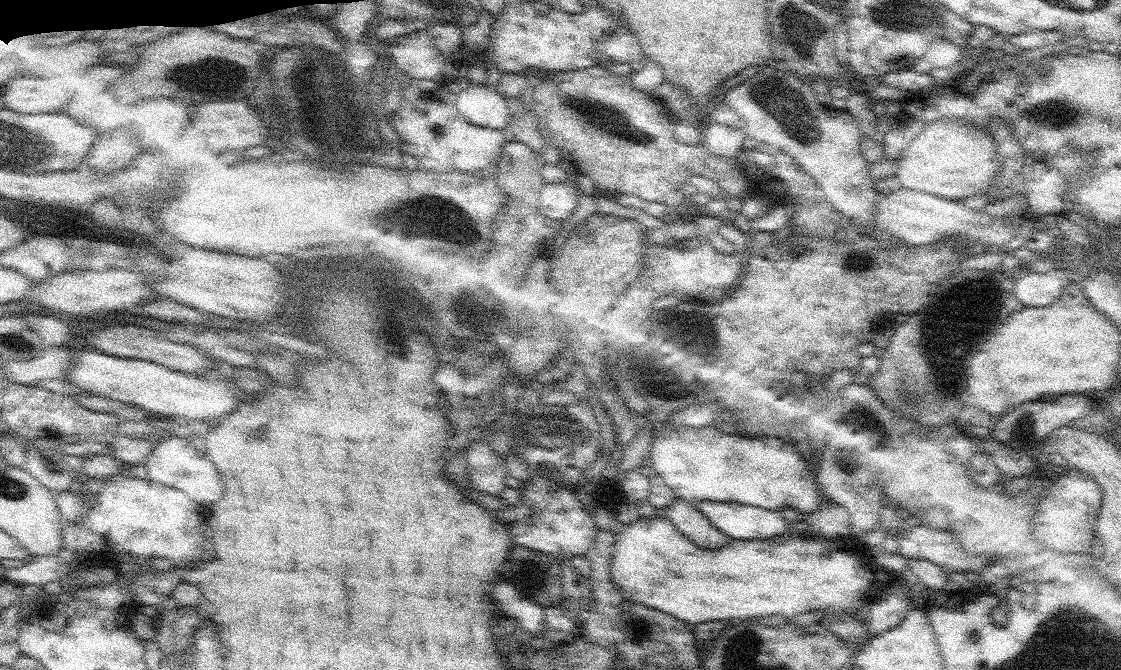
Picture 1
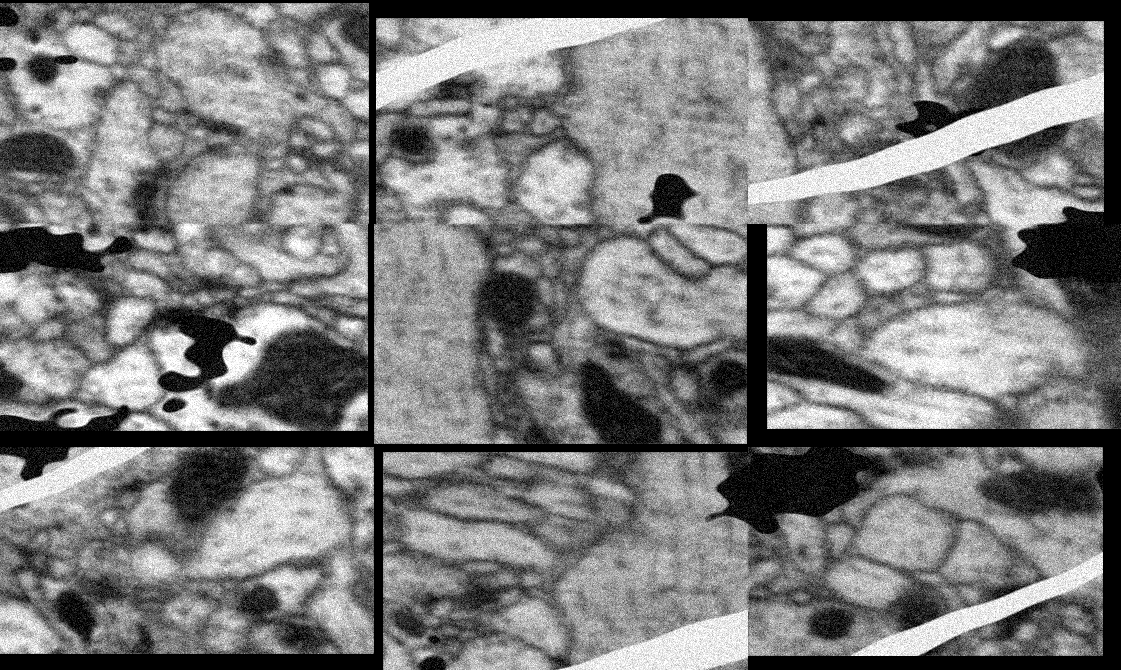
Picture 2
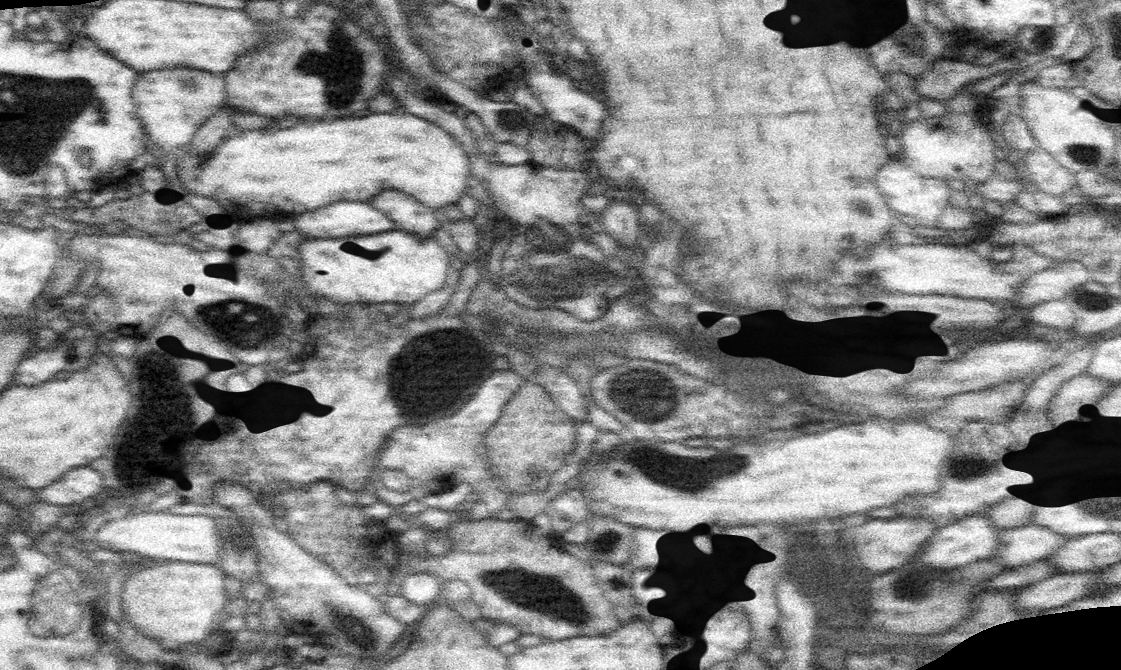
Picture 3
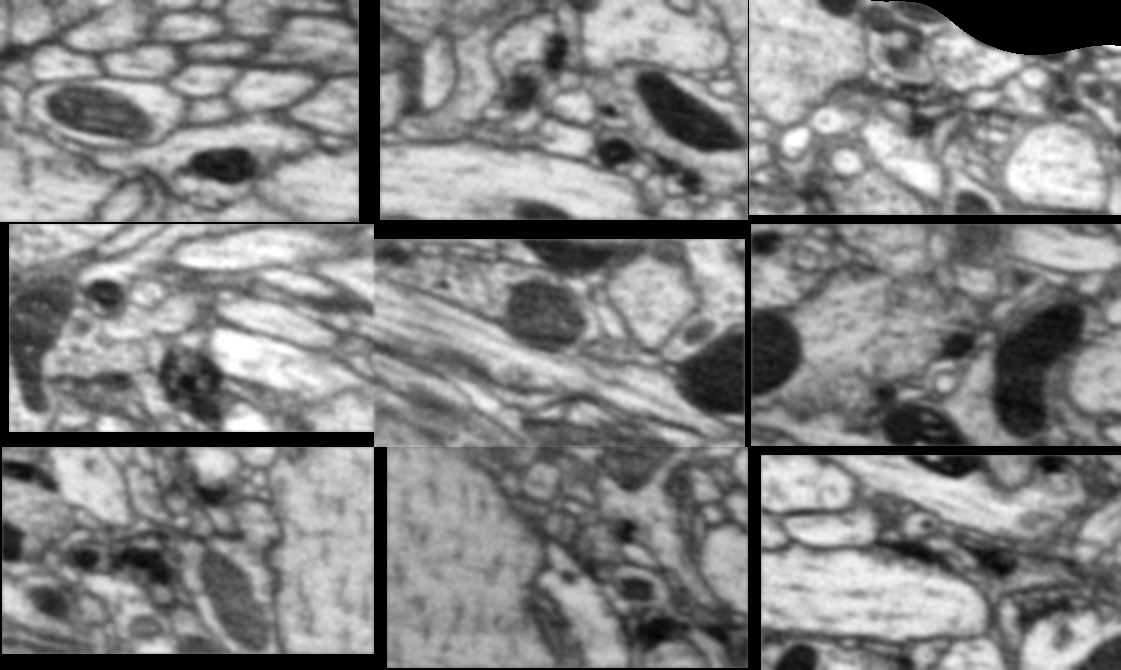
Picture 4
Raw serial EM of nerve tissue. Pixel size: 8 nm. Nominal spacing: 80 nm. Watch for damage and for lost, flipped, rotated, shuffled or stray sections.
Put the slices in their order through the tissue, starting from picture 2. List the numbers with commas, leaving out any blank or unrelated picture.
2, 1, 3, 4

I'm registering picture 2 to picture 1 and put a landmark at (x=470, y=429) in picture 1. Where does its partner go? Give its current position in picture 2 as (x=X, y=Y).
(x=800, y=159)

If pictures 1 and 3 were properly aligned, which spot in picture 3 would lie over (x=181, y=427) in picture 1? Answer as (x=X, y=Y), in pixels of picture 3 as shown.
(x=925, y=239)

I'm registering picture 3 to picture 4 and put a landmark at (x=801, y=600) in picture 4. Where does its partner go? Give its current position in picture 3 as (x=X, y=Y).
(x=353, y=149)

